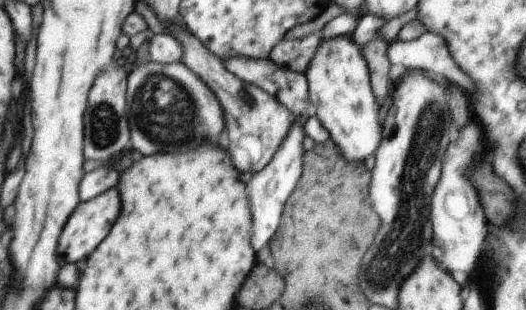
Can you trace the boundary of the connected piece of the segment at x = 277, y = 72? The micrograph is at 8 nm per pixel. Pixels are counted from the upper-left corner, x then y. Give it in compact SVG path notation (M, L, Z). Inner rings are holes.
M229 56L223 61L225 69L231 71L235 77L241 81L247 81L259 89L264 89L270 96L273 96L283 107L289 110L295 122L299 122L302 127L306 119L311 115L311 105L308 97L308 87L304 73L291 71L289 68L278 66L268 57L263 59L248 58L247 56Z

